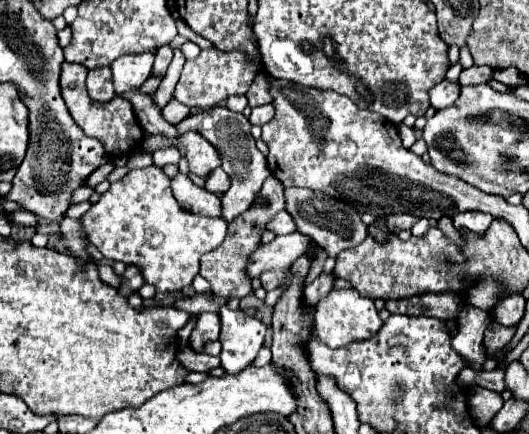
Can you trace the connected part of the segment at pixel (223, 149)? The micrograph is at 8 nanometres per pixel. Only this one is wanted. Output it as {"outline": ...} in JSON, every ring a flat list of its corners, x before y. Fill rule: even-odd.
{"outline":[[212,107,212,109,198,113,198,115,190,115,178,123,176,129,180,135,189,131,200,133,220,153,222,169,232,179,230,189,222,197,222,219,230,223,234,217,238,217,240,213,244,213,252,205,252,201,256,199,256,193,262,187,262,181,270,175,270,169,266,165,266,157,256,149,256,141,250,133,250,121,242,113,234,113,226,107]]}

